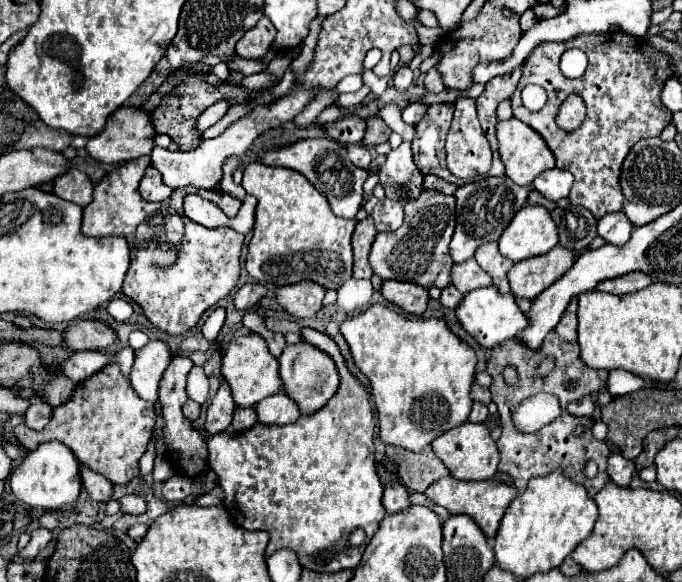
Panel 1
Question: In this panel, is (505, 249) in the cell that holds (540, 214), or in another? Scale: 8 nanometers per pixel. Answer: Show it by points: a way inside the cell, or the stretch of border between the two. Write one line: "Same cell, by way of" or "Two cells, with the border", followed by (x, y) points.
Same cell, by way of (513, 229)

